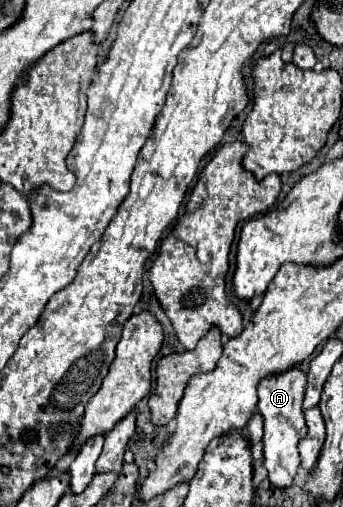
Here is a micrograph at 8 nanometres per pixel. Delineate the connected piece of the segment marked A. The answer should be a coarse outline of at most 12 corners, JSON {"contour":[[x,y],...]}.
{"contour":[[306,376],[264,378],[264,466],[280,490],[300,468]]}

